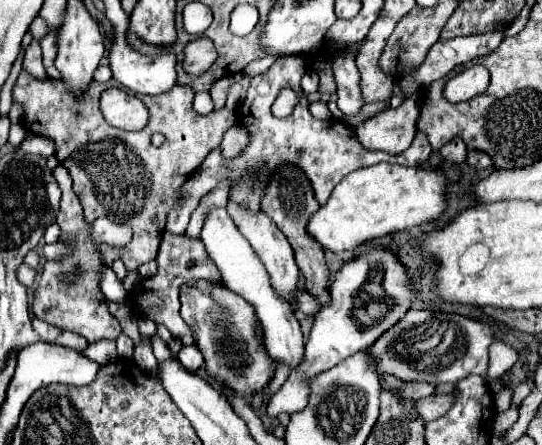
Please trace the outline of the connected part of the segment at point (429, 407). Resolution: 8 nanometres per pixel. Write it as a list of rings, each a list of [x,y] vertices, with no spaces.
[[[433,394],[433,396],[417,400],[417,410],[421,418],[425,422],[431,422],[445,416],[445,412],[449,412],[449,408],[453,406],[453,396],[455,394]]]

